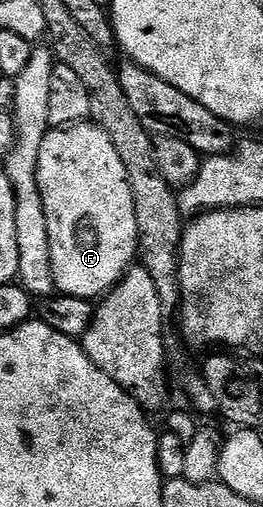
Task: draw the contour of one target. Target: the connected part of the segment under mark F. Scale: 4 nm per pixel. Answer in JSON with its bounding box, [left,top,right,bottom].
[37,123,138,298]

